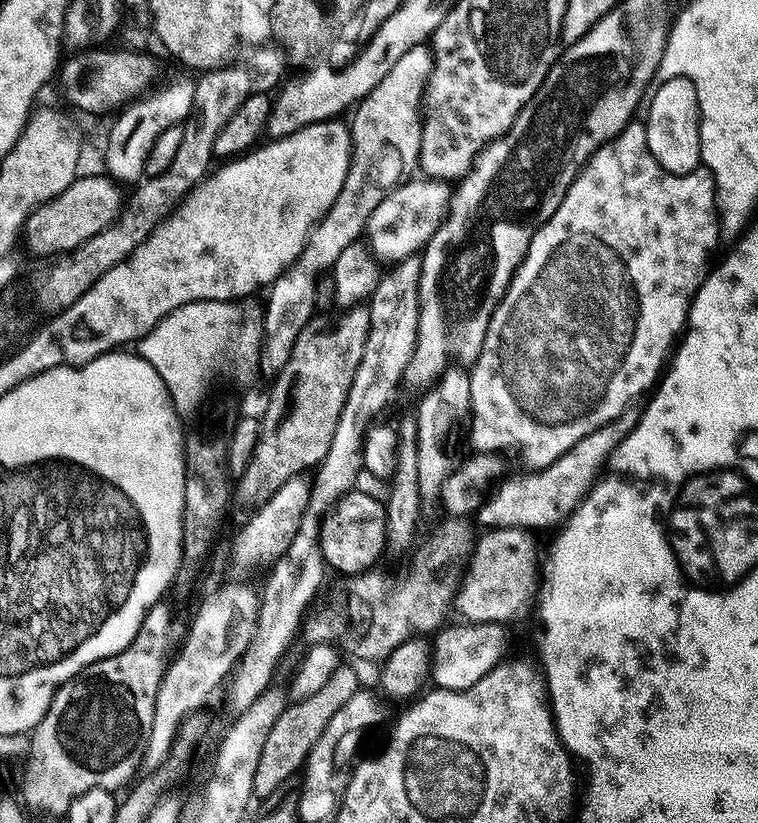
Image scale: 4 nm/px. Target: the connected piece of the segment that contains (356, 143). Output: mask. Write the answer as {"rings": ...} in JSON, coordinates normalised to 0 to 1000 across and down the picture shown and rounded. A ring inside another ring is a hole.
{"rings":[[[563,52],[547,53],[520,80],[509,95],[476,119],[463,137],[464,191],[456,207],[456,221],[441,241],[441,250],[409,279],[398,309],[352,351],[354,371],[346,378],[346,419],[343,447],[363,454],[377,445],[383,425],[393,416],[402,396],[418,383],[420,341],[437,332],[446,318],[446,309],[456,299],[471,295],[482,286],[488,262],[511,237],[534,217],[533,203],[538,193],[553,191],[557,177],[557,123],[559,106],[570,87],[570,64]],[[418,339],[418,340],[417,340]]]}

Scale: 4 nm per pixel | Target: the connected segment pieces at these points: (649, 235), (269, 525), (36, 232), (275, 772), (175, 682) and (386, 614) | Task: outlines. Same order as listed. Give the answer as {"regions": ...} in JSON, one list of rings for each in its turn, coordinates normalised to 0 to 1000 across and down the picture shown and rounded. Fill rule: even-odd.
{"regions":[[[[830,148],[811,168],[786,181],[784,188],[765,205],[757,221],[747,231],[747,241],[741,241],[736,255],[731,255],[728,264],[704,284],[691,316],[681,324],[668,357],[660,363],[646,386],[641,416],[636,416],[636,430],[631,430],[627,442],[620,447],[620,516],[623,515],[624,546],[628,549],[664,550],[665,544],[682,543],[687,557],[698,564],[698,570],[726,566],[760,537],[766,536],[780,524],[799,518],[802,510],[815,508],[828,491],[842,487],[844,480],[848,482],[869,463],[894,409],[904,402],[908,373],[913,371],[918,354],[923,351],[923,345],[937,329],[937,322],[941,320],[939,305],[943,304],[945,295],[951,295],[953,292],[945,222],[935,204],[927,202],[916,205],[913,210],[881,209],[854,180],[851,152],[839,149]],[[786,471],[797,471],[797,478],[792,478]]],[[[397,576],[383,581],[383,586],[367,591],[363,600],[350,611],[336,618],[338,622],[322,637],[322,643],[311,651],[306,661],[306,676],[327,690],[331,685],[343,685],[351,680],[359,685],[369,676],[377,674],[380,665],[393,648],[393,639],[398,635],[400,622],[409,608],[412,584],[405,577]]],[[[137,211],[111,213],[102,213],[100,219],[87,226],[87,231],[82,231],[82,236],[62,243],[38,260],[34,287],[37,282],[37,301],[45,310],[69,313],[75,309],[95,306],[108,294],[113,294],[113,289],[124,289],[129,279],[140,279],[140,275],[145,275],[158,261],[161,238],[158,243],[160,230],[154,220]]],[[[450,809],[441,814],[441,819],[435,819],[435,829],[430,829],[430,834],[425,834],[425,838],[409,843],[409,848],[402,851],[381,854],[367,872],[367,877],[361,877],[351,906],[346,911],[346,921],[340,926],[340,936],[335,936],[332,960],[339,968],[352,970],[360,962],[371,961],[379,954],[375,951],[389,938],[392,942],[401,933],[410,909],[420,902],[425,889],[430,887],[435,872],[441,872],[441,868],[447,860],[456,858],[456,853],[462,853],[462,848],[475,835],[475,826],[470,823],[468,814]]],[[[296,710],[286,719],[280,719],[264,734],[248,769],[243,773],[243,784],[237,793],[226,798],[224,806],[216,814],[216,821],[211,826],[211,837],[206,844],[203,858],[203,877],[195,888],[195,897],[190,900],[189,932],[204,936],[216,930],[223,915],[227,914],[227,900],[232,897],[239,880],[249,870],[263,866],[264,859],[285,841],[285,835],[294,832],[305,823],[317,797],[326,790],[338,770],[338,759],[343,756],[343,727],[344,721],[338,719],[327,710]]],[[[591,629],[587,633],[587,637],[577,644],[575,651],[567,652],[559,662],[555,660],[547,667],[546,674],[542,677],[544,687],[540,688],[538,696],[534,697],[529,710],[522,710],[516,714],[511,702],[499,695],[500,693],[489,693],[475,699],[466,699],[463,702],[450,704],[450,710],[433,724],[433,740],[423,748],[405,755],[404,763],[412,767],[410,776],[417,780],[449,778],[447,786],[455,793],[458,793],[456,791],[464,792],[467,801],[505,804],[522,786],[538,776],[555,770],[574,769],[591,753],[588,752],[591,738],[592,741],[598,738],[602,721],[623,677],[624,662],[631,655],[629,648],[623,648],[616,631]]]]}

